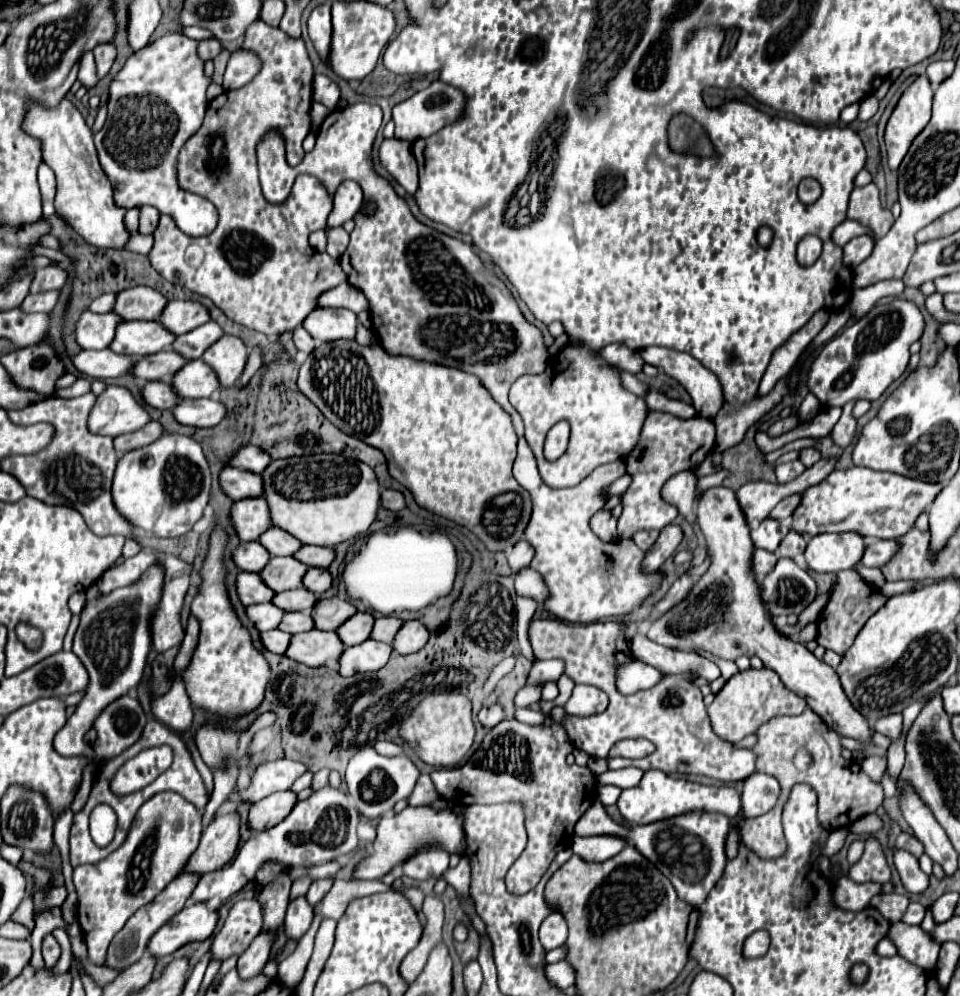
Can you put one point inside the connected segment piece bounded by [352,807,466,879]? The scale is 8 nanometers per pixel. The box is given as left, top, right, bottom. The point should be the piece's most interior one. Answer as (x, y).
(397, 837)

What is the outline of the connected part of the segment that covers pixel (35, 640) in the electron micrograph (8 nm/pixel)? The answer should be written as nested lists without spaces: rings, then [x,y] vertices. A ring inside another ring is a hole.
[[[20,623],[16,627],[16,635],[30,650],[37,650],[41,646],[42,632],[28,623]]]

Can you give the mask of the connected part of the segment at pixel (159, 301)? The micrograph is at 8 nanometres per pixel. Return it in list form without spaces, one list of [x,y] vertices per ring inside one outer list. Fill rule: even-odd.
[[[132,287],[116,293],[112,313],[120,315],[124,321],[136,321],[136,319],[156,321],[166,303],[168,303],[166,297],[152,287]]]

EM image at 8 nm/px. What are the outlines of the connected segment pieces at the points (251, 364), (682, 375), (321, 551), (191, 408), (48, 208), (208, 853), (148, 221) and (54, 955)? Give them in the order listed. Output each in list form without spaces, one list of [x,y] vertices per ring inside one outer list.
[[[254,347],[252,351],[250,351],[250,355],[248,355],[248,363],[246,363],[246,369],[244,369],[244,373],[242,373],[242,379],[240,379],[240,383],[238,383],[238,387],[246,387],[248,383],[250,383],[250,379],[254,377],[254,373],[260,369],[260,365],[262,365],[262,361],[260,361],[260,353],[258,353],[260,349],[258,347]]]
[[[648,347],[642,351],[642,357],[648,365],[654,365],[658,369],[662,369],[668,377],[676,379],[692,397],[692,403],[694,403],[694,409],[700,417],[704,419],[712,419],[720,407],[722,407],[722,387],[720,387],[720,381],[718,377],[708,371],[702,363],[698,363],[694,357],[690,357],[688,353],[680,353],[680,351],[674,351],[674,349],[666,349],[666,347]]]
[[[302,545],[296,553],[294,559],[306,563],[308,567],[322,567],[326,569],[332,559],[334,559],[334,551],[328,547],[316,547],[316,545]]]
[[[182,399],[172,409],[174,419],[190,427],[214,427],[222,421],[224,413],[224,405],[214,399]]]
[[[40,165],[38,167],[38,183],[40,183],[40,191],[42,191],[42,207],[44,207],[44,217],[54,215],[54,195],[56,195],[56,179],[54,179],[54,171],[48,165]]]
[[[236,811],[216,817],[202,831],[200,845],[194,851],[194,855],[190,855],[190,863],[186,863],[186,869],[182,869],[182,873],[204,875],[228,865],[236,855],[238,831],[240,819]]]
[[[140,207],[140,233],[142,235],[152,235],[158,227],[158,211],[154,211],[154,207]]]
[[[52,935],[44,937],[42,955],[44,955],[44,963],[46,963],[48,969],[52,969],[58,963],[58,959],[60,959],[60,945],[58,945],[58,941]]]

